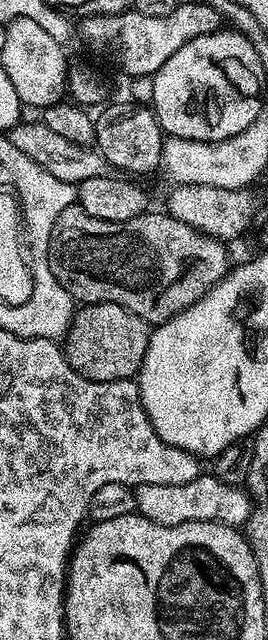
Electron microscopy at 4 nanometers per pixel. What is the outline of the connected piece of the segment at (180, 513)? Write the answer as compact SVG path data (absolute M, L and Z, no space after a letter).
M201 475L190 479L190 483L150 483L137 485L136 512L150 523L162 523L162 527L178 527L178 523L222 523L244 527L252 514L252 498L247 488L222 483L215 475Z

